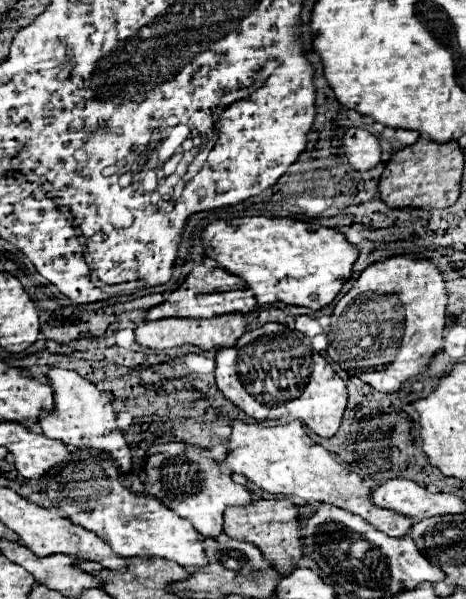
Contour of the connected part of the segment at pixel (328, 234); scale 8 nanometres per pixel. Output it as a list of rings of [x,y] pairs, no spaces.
[[[240,217],[240,219],[218,219],[202,231],[204,255],[210,257],[224,271],[240,277],[246,287],[254,291],[260,305],[304,305],[310,309],[322,309],[334,301],[344,281],[352,275],[352,265],[358,257],[358,249],[346,241],[346,237],[334,229],[310,225],[290,217]]]

